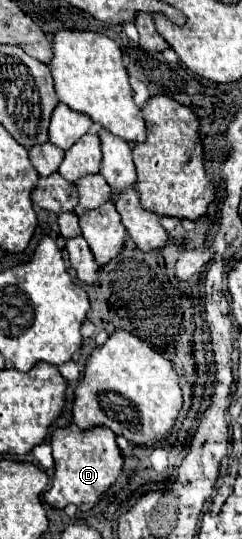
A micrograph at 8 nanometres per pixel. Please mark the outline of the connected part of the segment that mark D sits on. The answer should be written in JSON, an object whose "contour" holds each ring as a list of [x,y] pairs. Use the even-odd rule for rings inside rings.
{"contour":[[[105,426],[91,430],[59,428],[51,438],[53,458],[55,458],[55,476],[51,488],[45,492],[45,502],[53,508],[65,508],[67,504],[75,504],[79,510],[87,512],[95,508],[101,496],[117,482],[123,470],[123,456],[117,446],[115,434]]]}

